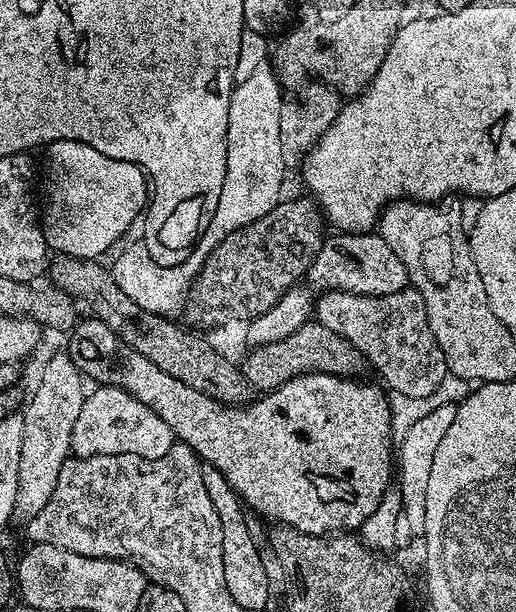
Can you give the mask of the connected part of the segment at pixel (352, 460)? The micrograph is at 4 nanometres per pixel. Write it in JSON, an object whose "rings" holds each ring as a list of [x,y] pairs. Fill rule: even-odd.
{"rings":[[[95,318],[87,319],[88,320],[81,319],[76,327],[71,329],[69,336],[72,337],[69,338],[68,345],[66,345],[68,357],[76,363],[80,373],[87,377],[89,381],[96,380],[92,382],[95,382],[97,385],[126,390],[134,398],[138,398],[138,402],[150,406],[150,410],[154,410],[154,414],[158,414],[158,418],[162,418],[162,422],[166,422],[166,426],[170,426],[173,437],[175,437],[179,443],[190,446],[203,463],[214,466],[223,474],[226,478],[226,482],[230,482],[230,486],[236,491],[236,495],[240,497],[241,501],[243,501],[255,515],[268,522],[289,524],[290,527],[294,530],[298,530],[302,534],[326,536],[329,534],[348,534],[353,530],[359,530],[366,522],[366,518],[370,518],[370,514],[374,514],[374,510],[378,510],[382,498],[390,490],[391,484],[388,483],[390,483],[391,480],[393,483],[394,480],[392,411],[388,405],[389,393],[385,391],[379,383],[376,383],[377,385],[359,384],[361,381],[356,378],[311,372],[305,376],[294,378],[290,382],[278,386],[273,392],[256,398],[260,400],[254,401],[255,399],[253,399],[243,406],[223,404],[214,398],[210,398],[206,394],[202,394],[198,390],[194,390],[190,386],[186,386],[182,382],[178,382],[178,378],[166,374],[166,370],[158,370],[158,366],[154,366],[154,362],[150,362],[150,358],[142,358],[142,354],[138,354],[138,350],[126,346],[126,342],[122,342],[122,338],[118,338],[118,334],[114,334],[114,330],[110,330],[110,326],[106,326],[103,322]]]}

